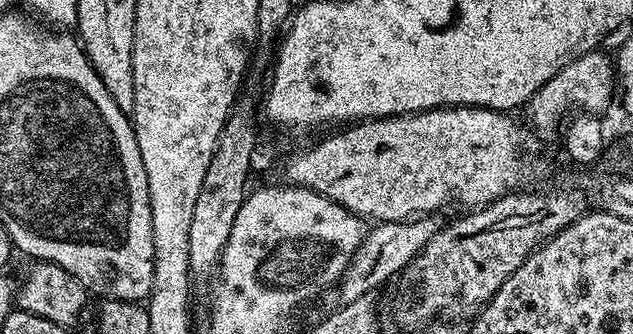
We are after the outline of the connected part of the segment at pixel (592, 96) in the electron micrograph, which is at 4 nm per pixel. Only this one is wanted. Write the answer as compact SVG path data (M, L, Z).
M603 50L586 52L585 55L569 62L569 66L565 66L560 72L553 74L553 78L549 78L549 82L545 82L545 86L541 86L541 90L531 96L525 108L525 112L531 115L530 127L535 127L543 136L551 136L558 130L559 123L561 128L565 117L572 110L582 110L587 114L602 113L602 108L611 100L611 91L614 93L616 88L612 57L606 56Z

